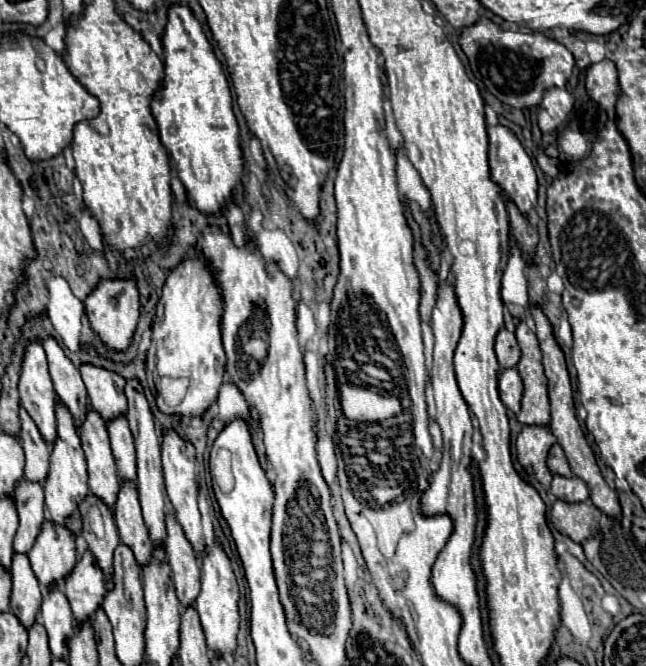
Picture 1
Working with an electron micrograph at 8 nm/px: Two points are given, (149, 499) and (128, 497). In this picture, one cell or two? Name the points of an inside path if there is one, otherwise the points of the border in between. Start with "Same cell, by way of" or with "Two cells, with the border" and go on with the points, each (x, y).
Two cells, with the border (137, 480), (138, 499), (142, 508), (142, 515), (144, 521), (146, 522), (147, 530), (150, 532), (151, 542), (153, 542), (153, 546), (155, 548)

